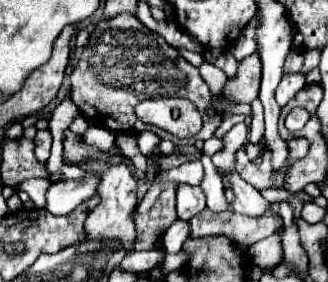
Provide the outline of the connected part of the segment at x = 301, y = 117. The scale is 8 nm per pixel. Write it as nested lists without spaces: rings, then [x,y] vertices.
[[[294,108],[286,117],[285,126],[292,131],[300,130],[309,118],[309,114],[303,109]]]

